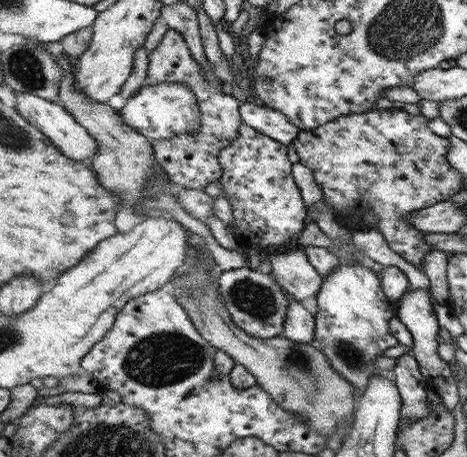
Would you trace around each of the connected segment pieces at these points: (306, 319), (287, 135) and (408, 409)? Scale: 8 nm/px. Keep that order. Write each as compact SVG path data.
M288 296L290 305L287 306L286 320L283 322L283 334L288 340L299 343L314 343L315 317L304 308L300 300Z
M240 104L239 112L243 125L252 126L260 134L266 134L285 145L294 143L301 132L288 120L288 116L262 104Z
M411 352L397 358L393 368L396 378L394 385L398 387L400 396L404 400L402 416L404 421L417 421L427 417L431 411L431 404L427 401L424 375L421 373L418 361Z

